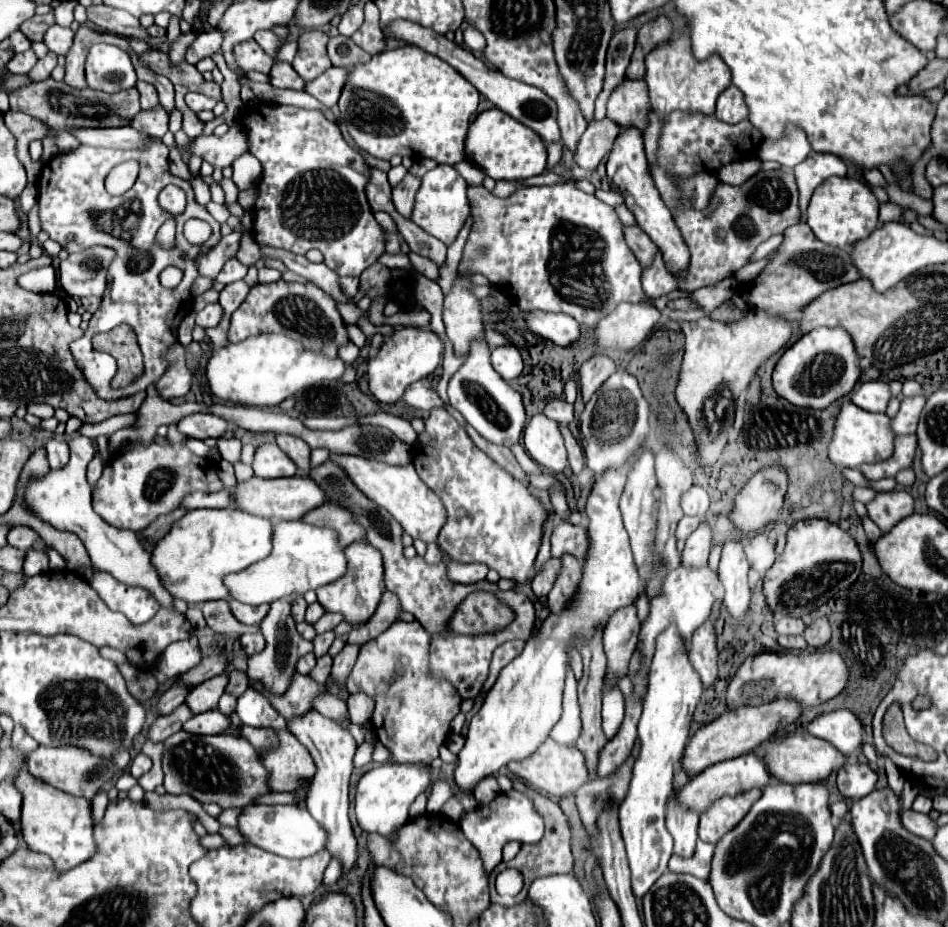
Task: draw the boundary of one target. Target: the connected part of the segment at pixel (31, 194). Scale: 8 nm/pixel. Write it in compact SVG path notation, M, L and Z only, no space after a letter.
M27 183L23 193L19 195L17 203L19 203L19 209L21 209L23 215L27 215L33 209L33 205L37 203L37 187L35 187L35 183Z

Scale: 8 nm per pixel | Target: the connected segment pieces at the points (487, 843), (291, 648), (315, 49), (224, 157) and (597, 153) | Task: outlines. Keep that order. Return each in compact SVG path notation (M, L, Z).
M511 789L507 793L499 793L491 803L477 805L475 809L469 809L461 815L459 827L463 829L465 837L479 849L481 859L485 863L485 869L491 873L495 865L501 863L501 849L509 841L519 843L537 843L543 837L545 831L545 819L539 815L539 811L533 805L533 799L517 789Z
M289 595L289 599L279 599L279 601L271 603L267 617L259 625L267 645L261 653L255 653L249 657L247 675L253 675L253 679L265 679L265 683L269 683L269 687L273 687L273 691L281 691L281 687L285 687L285 683L289 683L289 675L293 675L297 659L313 649L311 641L305 641L305 639L301 639L301 635L297 635L295 621L291 617L293 599L295 599L295 595Z
M305 31L299 37L299 51L293 59L293 69L303 81L317 79L323 71L331 67L325 45L329 37L323 31Z
M231 125L229 131L221 137L217 135L201 135L189 141L187 153L197 155L205 161L209 161L215 169L217 165L229 167L239 155L243 155L247 149L245 143L245 129L241 125Z
M611 119L593 121L579 139L579 147L573 153L573 161L583 169L597 169L599 161L611 153L613 143L619 135L619 127Z

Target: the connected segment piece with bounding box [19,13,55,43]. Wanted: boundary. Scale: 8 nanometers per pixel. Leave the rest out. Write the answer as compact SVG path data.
M53 13L37 15L37 21L35 21L35 19L27 19L25 23L21 23L19 31L21 31L21 33L23 33L31 43L35 43L35 41L43 41L45 31L47 31L53 23L55 23Z

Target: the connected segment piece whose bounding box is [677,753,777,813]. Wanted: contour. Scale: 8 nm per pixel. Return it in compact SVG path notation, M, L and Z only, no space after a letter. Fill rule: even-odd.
M747 753L707 767L703 773L693 777L693 783L681 789L681 795L677 795L677 799L681 799L681 807L693 807L697 813L701 813L709 807L709 803L713 803L713 799L719 799L721 795L737 795L749 789L765 789L771 783L777 783L777 779L771 775L765 759L757 753Z

